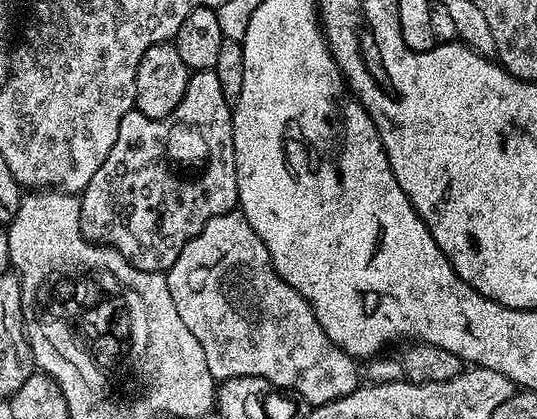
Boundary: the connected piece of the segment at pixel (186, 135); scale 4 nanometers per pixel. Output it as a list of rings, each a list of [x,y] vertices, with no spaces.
[[[212,69],[192,74],[185,97],[171,118],[150,119],[134,109],[125,113],[109,157],[101,161],[101,169],[93,173],[93,181],[89,181],[81,193],[79,224],[83,236],[91,243],[113,248],[139,271],[166,273],[177,261],[183,246],[197,237],[210,219],[236,210],[239,190],[233,153],[232,110],[232,104],[225,101],[225,93],[221,93],[221,81],[217,81],[217,73]]]

